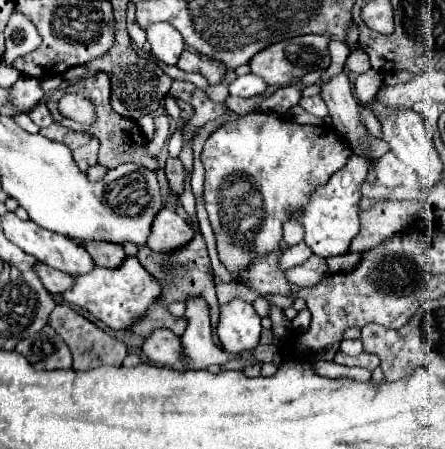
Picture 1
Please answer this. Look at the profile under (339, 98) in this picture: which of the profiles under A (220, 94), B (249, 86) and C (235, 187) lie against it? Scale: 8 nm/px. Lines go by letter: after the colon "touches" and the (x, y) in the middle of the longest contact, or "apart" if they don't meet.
A: apart
B: apart
C: touches (342, 137)

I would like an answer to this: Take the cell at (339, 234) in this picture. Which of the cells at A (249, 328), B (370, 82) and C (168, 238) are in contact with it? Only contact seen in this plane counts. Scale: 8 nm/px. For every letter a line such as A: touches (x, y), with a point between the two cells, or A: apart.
A: apart
B: apart
C: apart

